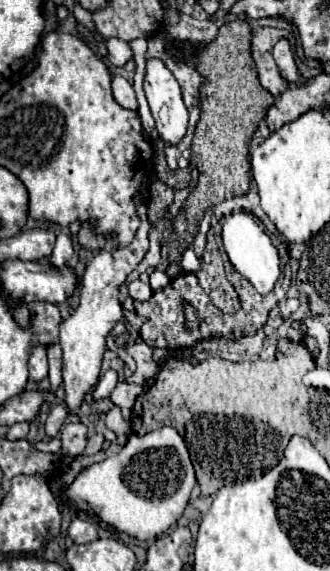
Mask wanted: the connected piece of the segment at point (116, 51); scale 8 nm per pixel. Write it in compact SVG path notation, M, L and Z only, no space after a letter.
M116 38L106 40L106 44L108 44L108 52L110 52L108 62L110 62L112 66L122 68L122 66L126 64L126 60L130 60L130 58L132 58L130 44L126 44L126 42L122 42L122 40L116 40Z

